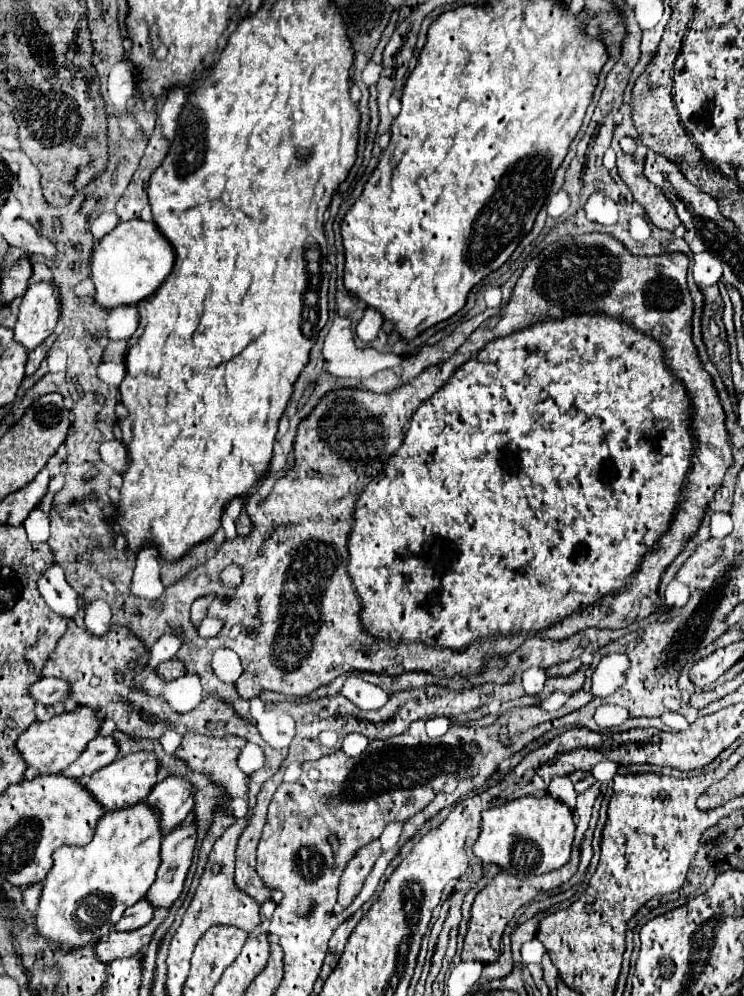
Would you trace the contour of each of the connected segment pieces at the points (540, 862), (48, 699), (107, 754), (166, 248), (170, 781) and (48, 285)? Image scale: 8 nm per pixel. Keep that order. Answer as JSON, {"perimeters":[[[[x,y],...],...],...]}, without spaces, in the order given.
{"perimeters":[[[[550,795],[520,797],[500,807],[482,811],[482,831],[474,843],[474,855],[482,863],[496,863],[514,877],[534,877],[568,863],[574,841],[574,819],[568,805]]],[[[48,677],[48,679],[42,679],[40,683],[34,683],[34,687],[30,689],[32,697],[38,701],[38,703],[44,703],[44,705],[56,705],[64,699],[70,697],[70,683],[68,681],[62,681],[62,679],[54,679],[54,677]]],[[[98,735],[96,739],[92,739],[92,743],[88,743],[88,751],[84,751],[84,755],[80,755],[80,759],[76,759],[76,763],[66,767],[62,773],[72,779],[90,777],[94,771],[110,765],[118,757],[118,751],[120,749],[114,737]]],[[[124,221],[106,237],[100,239],[92,253],[92,281],[96,285],[96,301],[104,309],[120,305],[136,305],[160,287],[170,275],[176,255],[168,239],[156,229],[154,221]]],[[[170,775],[150,791],[146,803],[160,807],[160,823],[164,823],[164,833],[168,833],[194,809],[194,795],[194,785],[188,779]]],[[[52,281],[30,285],[22,297],[18,311],[18,323],[14,327],[16,341],[28,349],[42,345],[44,339],[54,331],[60,313],[60,293]]]]}

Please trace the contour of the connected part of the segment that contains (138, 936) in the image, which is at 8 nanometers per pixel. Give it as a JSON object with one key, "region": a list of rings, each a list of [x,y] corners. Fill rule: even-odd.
{"region":[[[162,909],[160,915],[156,915],[150,923],[136,931],[112,931],[100,943],[96,945],[96,951],[104,963],[110,963],[112,959],[120,957],[132,957],[132,955],[144,955],[148,949],[148,943],[154,937],[154,931],[164,923],[168,915],[168,909]]]}

